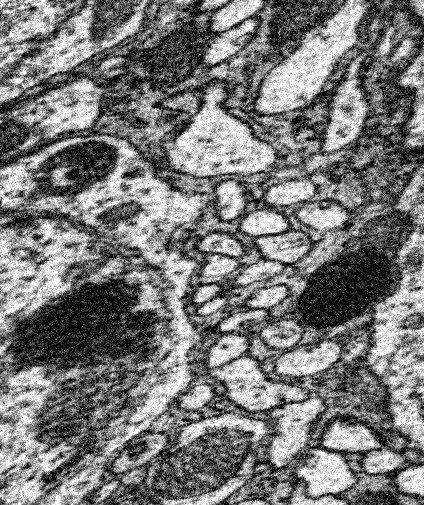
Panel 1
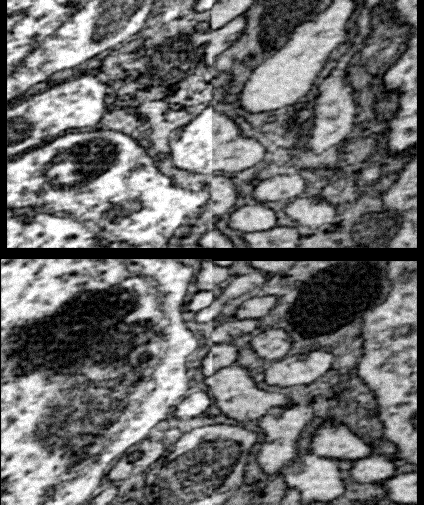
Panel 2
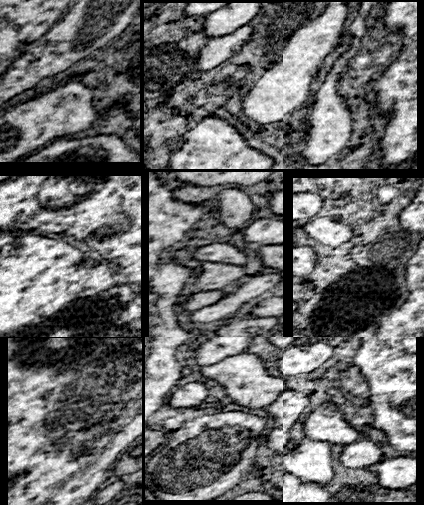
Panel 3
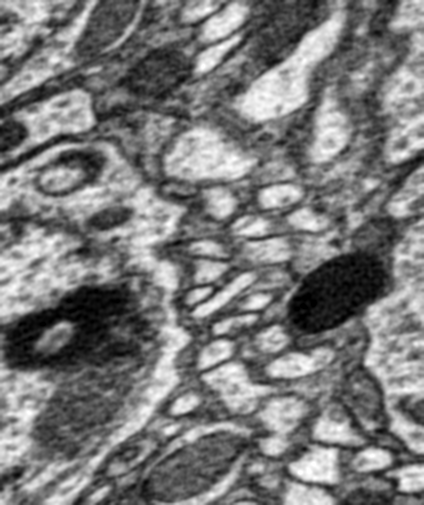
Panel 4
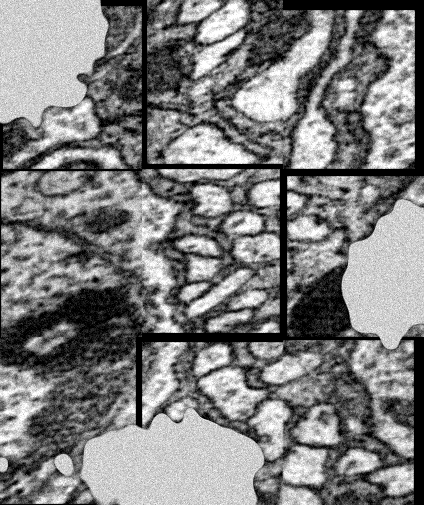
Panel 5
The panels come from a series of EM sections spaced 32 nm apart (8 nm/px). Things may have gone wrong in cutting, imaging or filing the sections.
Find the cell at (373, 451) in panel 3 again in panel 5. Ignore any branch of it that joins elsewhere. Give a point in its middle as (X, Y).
(358, 462)

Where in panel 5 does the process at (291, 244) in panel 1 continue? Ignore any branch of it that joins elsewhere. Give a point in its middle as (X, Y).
(259, 248)

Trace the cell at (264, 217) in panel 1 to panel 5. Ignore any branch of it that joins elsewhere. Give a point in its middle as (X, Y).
(241, 223)

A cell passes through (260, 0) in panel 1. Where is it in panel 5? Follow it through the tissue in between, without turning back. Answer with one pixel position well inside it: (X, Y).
(236, 15)

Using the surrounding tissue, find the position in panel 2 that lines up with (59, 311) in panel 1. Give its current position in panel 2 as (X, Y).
(59, 317)

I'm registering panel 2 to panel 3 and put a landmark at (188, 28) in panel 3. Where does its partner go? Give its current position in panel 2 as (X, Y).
(192, 28)

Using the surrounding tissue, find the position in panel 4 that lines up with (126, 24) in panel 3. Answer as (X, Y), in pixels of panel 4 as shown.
(130, 34)

